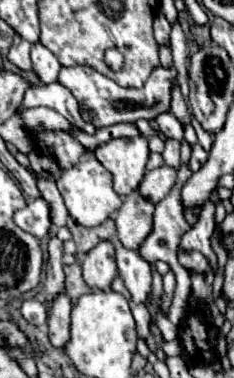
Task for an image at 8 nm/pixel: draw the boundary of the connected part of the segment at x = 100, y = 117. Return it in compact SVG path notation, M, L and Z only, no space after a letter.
M78 65L78 67L60 69L58 83L72 91L80 109L86 109L86 111L92 113L92 125L96 129L102 129L102 127L118 125L118 123L136 125L138 119L152 121L160 113L168 113L170 111L170 101L172 101L172 87L176 83L176 75L178 75L178 71L174 67L168 69L168 67L158 65L150 73L150 77L146 79L146 85L142 85L142 89L124 89L116 81L100 75L98 71L94 71L90 67L84 67L84 65Z

